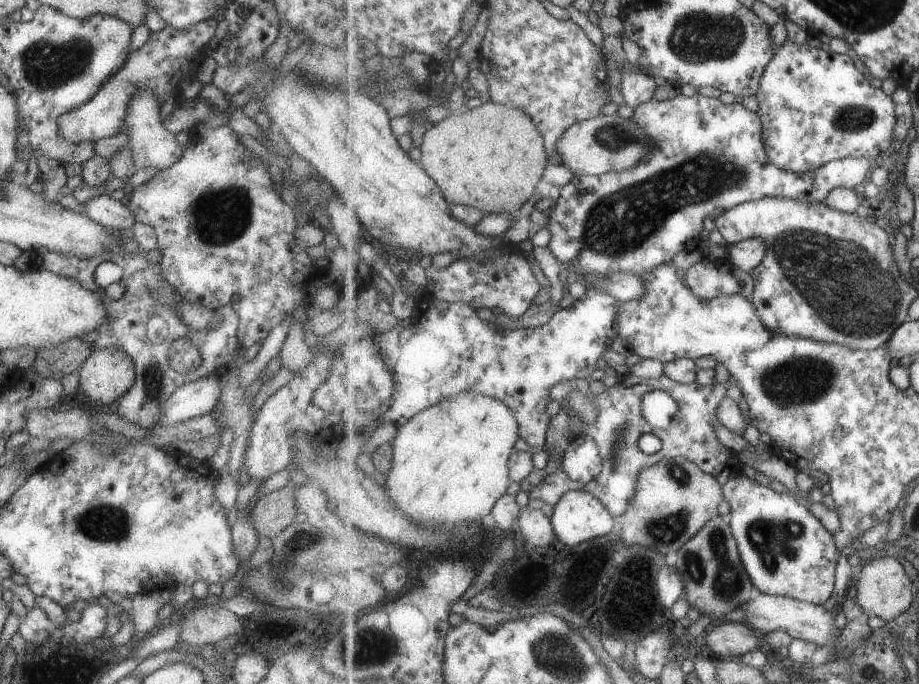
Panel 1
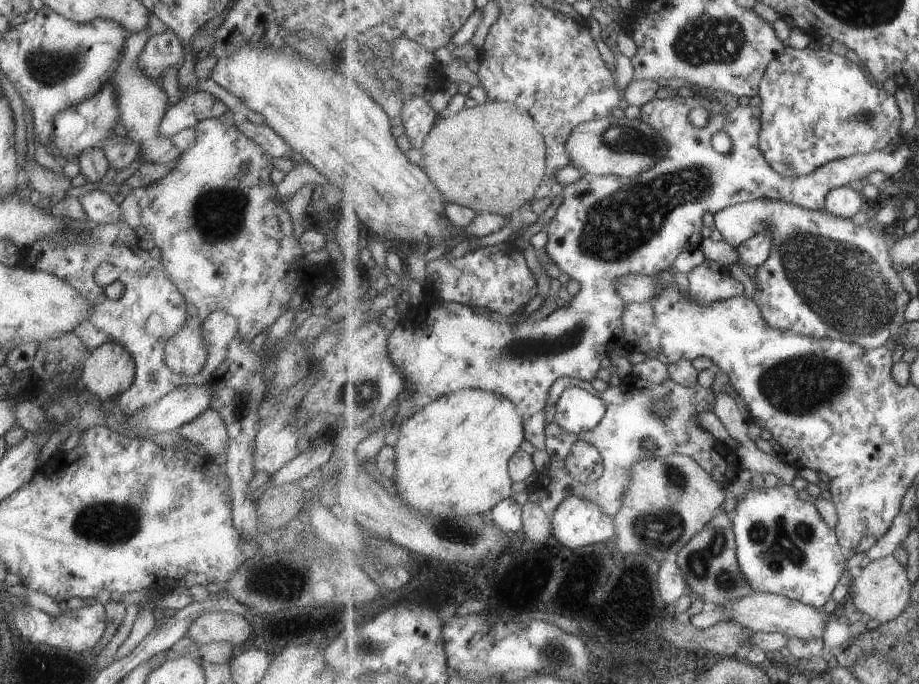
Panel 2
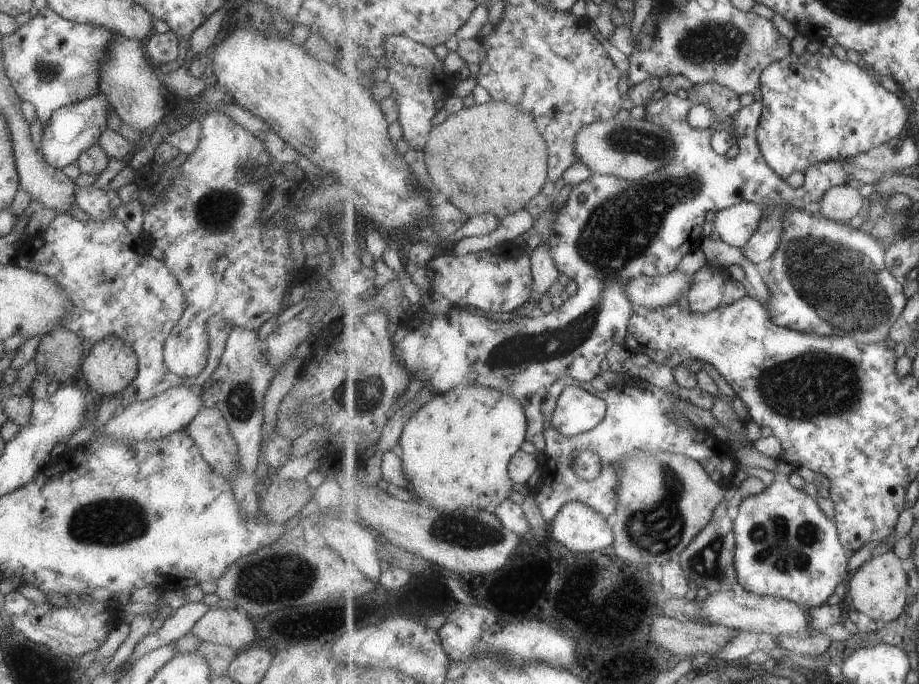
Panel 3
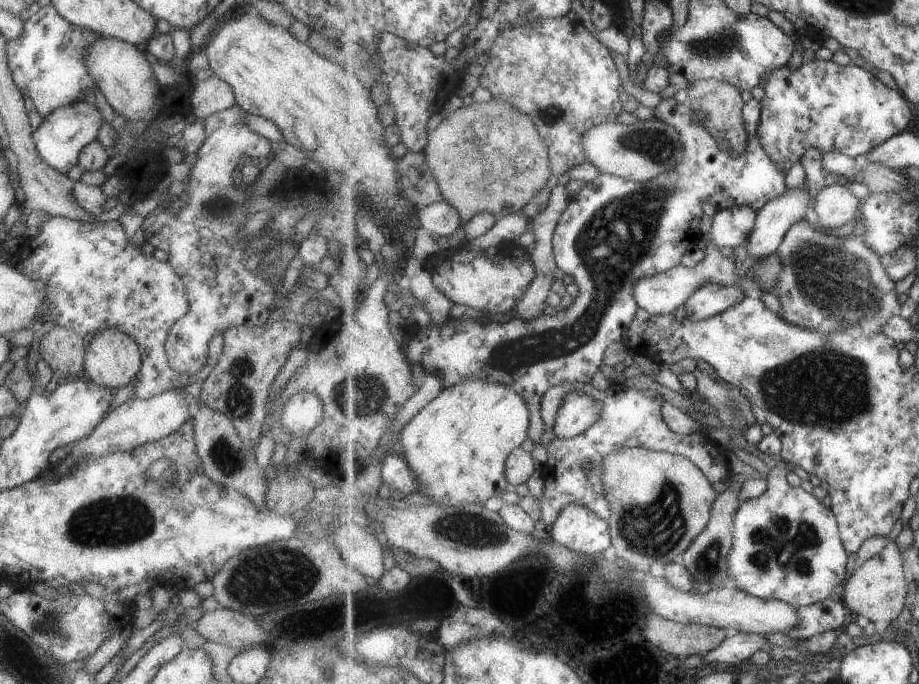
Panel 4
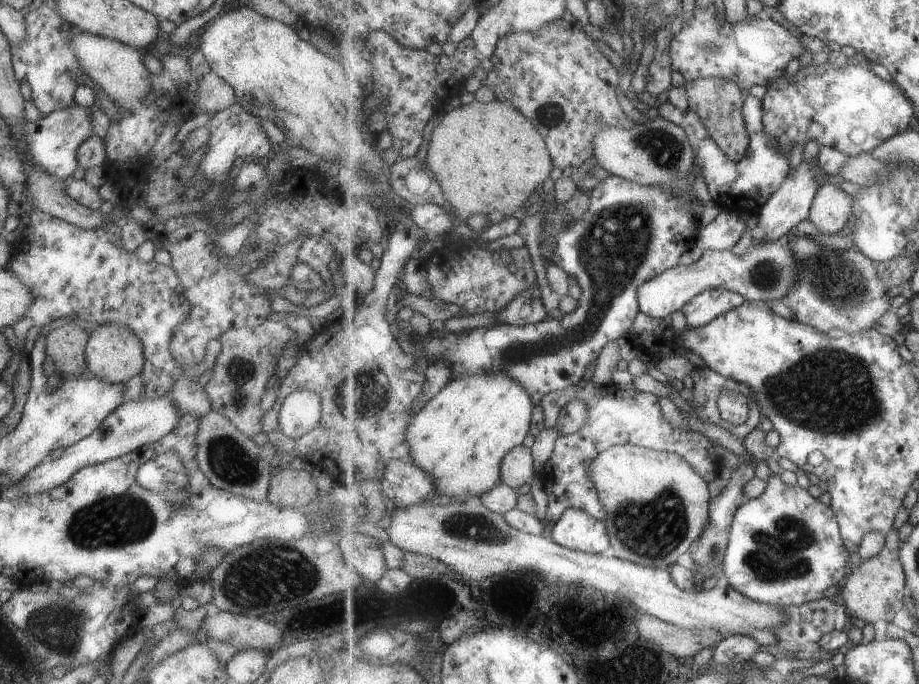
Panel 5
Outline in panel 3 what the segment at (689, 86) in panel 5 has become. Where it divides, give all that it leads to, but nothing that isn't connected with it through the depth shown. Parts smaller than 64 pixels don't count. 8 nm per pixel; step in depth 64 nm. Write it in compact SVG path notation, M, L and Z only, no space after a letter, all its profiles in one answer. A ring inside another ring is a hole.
M716 82L695 84L688 91L694 105L706 103L713 111L713 121L710 127L714 130L729 132L737 141L738 134L734 132L734 124L736 124L738 112L744 106L740 100L740 94Z

